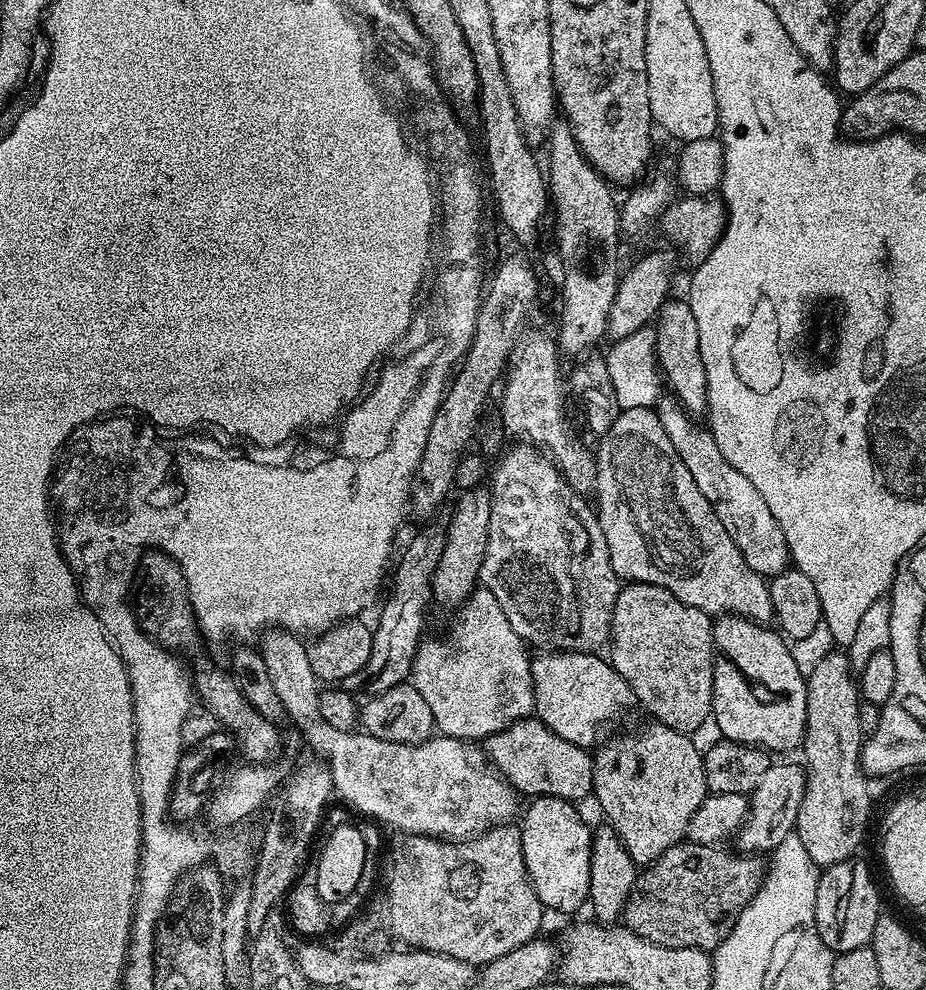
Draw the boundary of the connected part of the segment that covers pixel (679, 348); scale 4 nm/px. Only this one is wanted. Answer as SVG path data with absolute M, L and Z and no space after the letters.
M669 299L660 307L659 319L655 321L656 334L656 363L662 373L663 379L672 386L671 395L679 400L685 412L693 418L700 418L708 410L708 391L706 390L706 366L702 366L702 354L698 350L698 321L694 319L694 310L690 310L687 299Z

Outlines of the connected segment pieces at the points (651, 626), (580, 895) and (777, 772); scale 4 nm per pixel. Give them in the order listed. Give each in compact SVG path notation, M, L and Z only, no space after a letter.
M628 582L621 587L612 615L610 663L612 669L630 686L635 703L640 703L652 715L655 723L689 734L696 734L704 723L709 723L714 667L713 623L713 617L694 606L686 606L662 586Z
M537 796L531 801L528 809L523 809L522 820L519 825L522 854L526 862L528 877L532 879L534 890L549 913L576 912L580 907L589 903L588 891L590 890L590 854L592 853L593 829L588 828L586 821L580 817L580 812L575 803L553 796Z
M772 762L762 775L757 788L751 792L748 817L734 837L735 847L741 853L771 853L772 849L778 846L778 842L782 842L782 838L793 835L802 806L806 779L805 769L799 763L796 764Z

